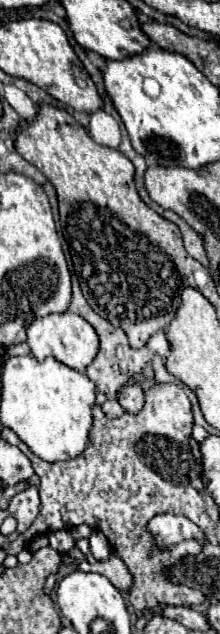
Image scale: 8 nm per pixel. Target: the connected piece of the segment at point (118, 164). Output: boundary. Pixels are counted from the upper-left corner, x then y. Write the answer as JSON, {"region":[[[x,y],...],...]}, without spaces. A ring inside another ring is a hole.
{"region":[[[40,104],[36,118],[16,128],[16,152],[34,164],[56,190],[62,236],[70,246],[74,274],[90,308],[110,324],[122,328],[132,348],[142,348],[154,332],[168,326],[168,320],[172,320],[178,308],[182,288],[198,288],[194,272],[204,266],[186,254],[178,226],[158,216],[140,200],[134,188],[132,162],[120,150],[94,142],[66,110]]]}

